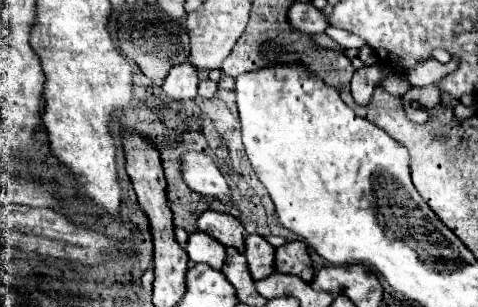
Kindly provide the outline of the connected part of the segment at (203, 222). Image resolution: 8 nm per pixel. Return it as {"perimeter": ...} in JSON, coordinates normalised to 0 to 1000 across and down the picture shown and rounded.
{"perimeter":[[[431,684],[414,710],[414,749],[439,762],[469,801],[490,801],[510,821],[510,736],[485,697],[460,697],[448,684]]]}

